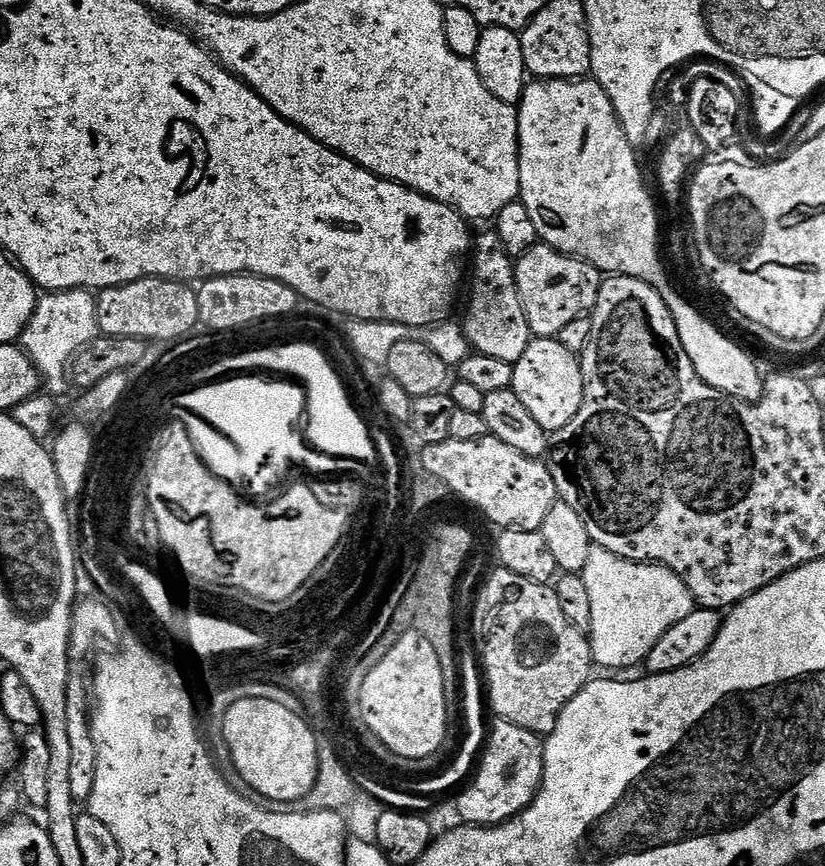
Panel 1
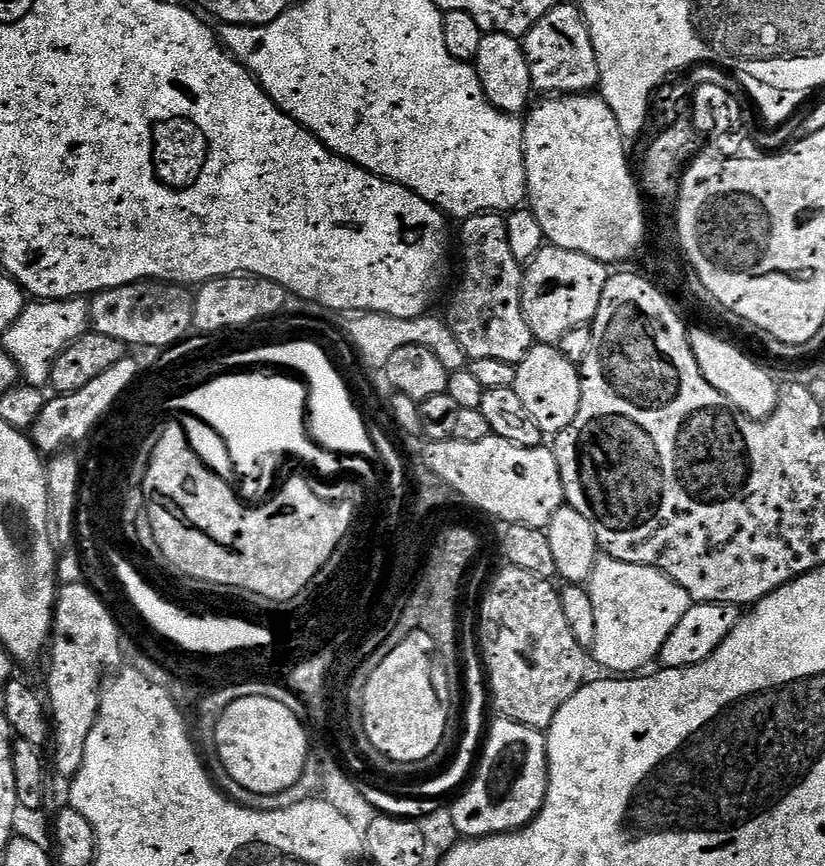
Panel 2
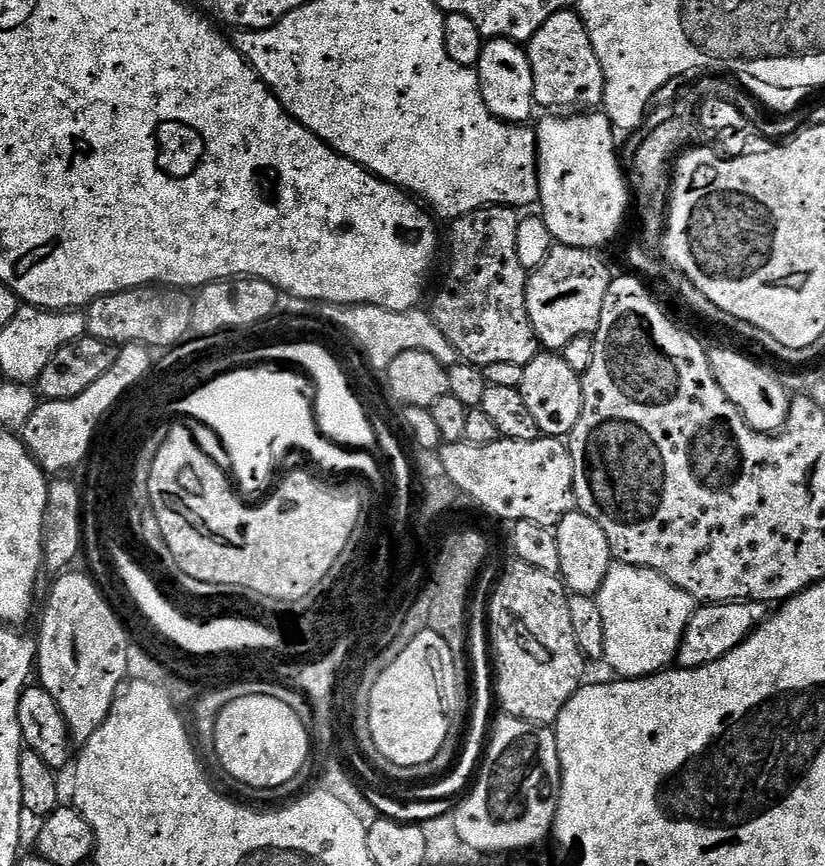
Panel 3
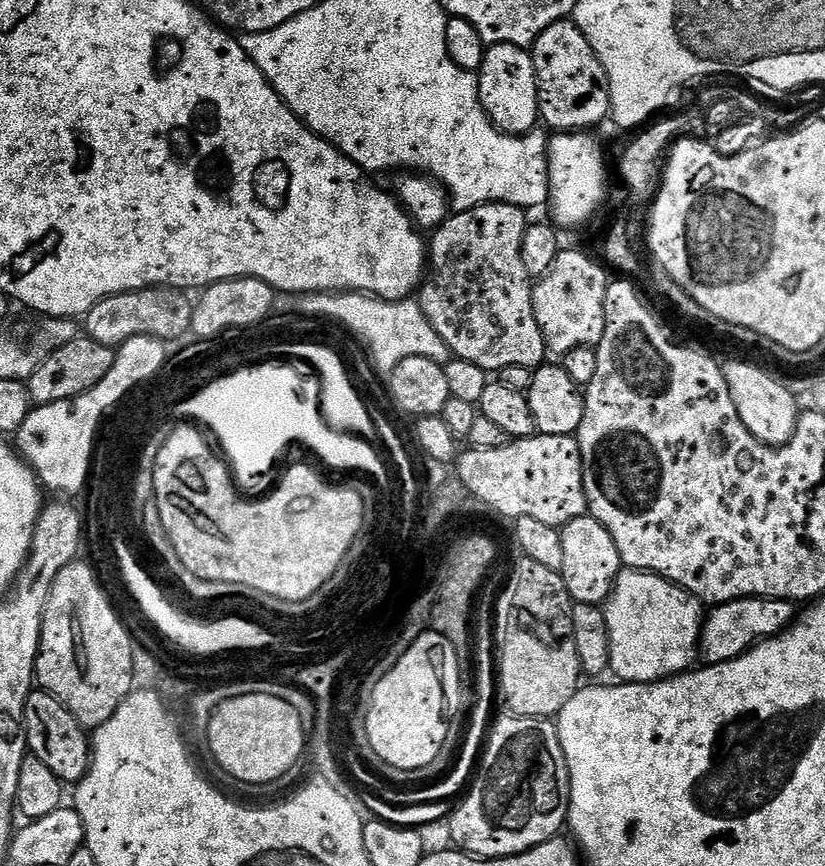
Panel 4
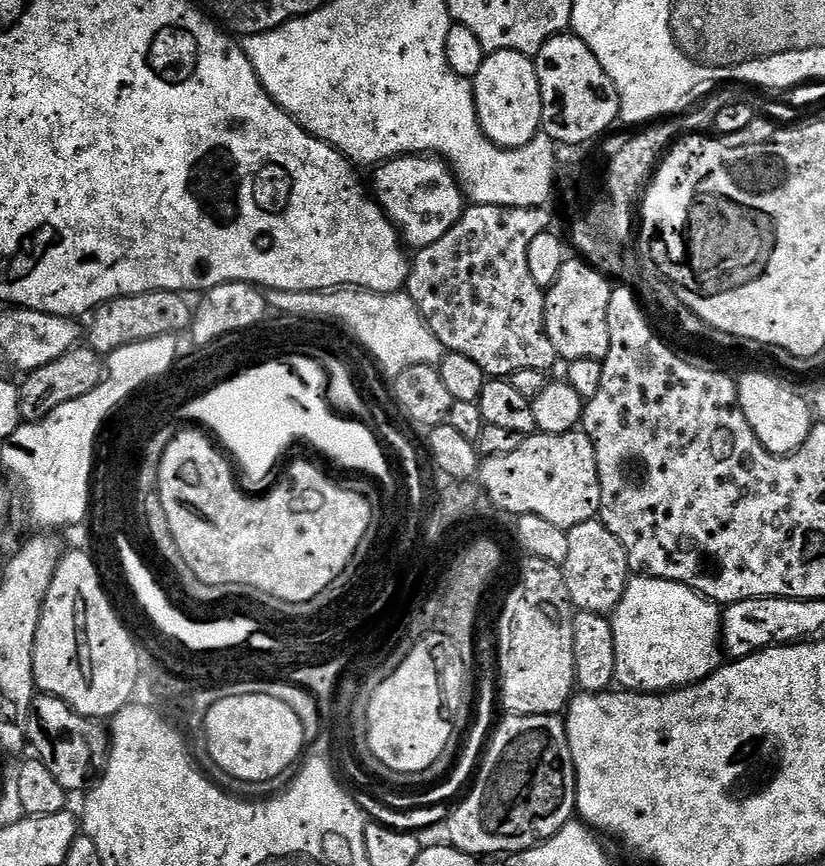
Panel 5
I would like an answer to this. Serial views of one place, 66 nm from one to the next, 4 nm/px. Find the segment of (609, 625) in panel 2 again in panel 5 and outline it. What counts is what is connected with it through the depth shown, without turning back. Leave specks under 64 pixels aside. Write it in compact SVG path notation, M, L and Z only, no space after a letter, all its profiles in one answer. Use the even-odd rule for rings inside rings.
M636 574L629 579L618 606L610 614L614 630L615 683L630 692L672 692L714 674L722 663L720 643L721 605L699 596L690 586Z

